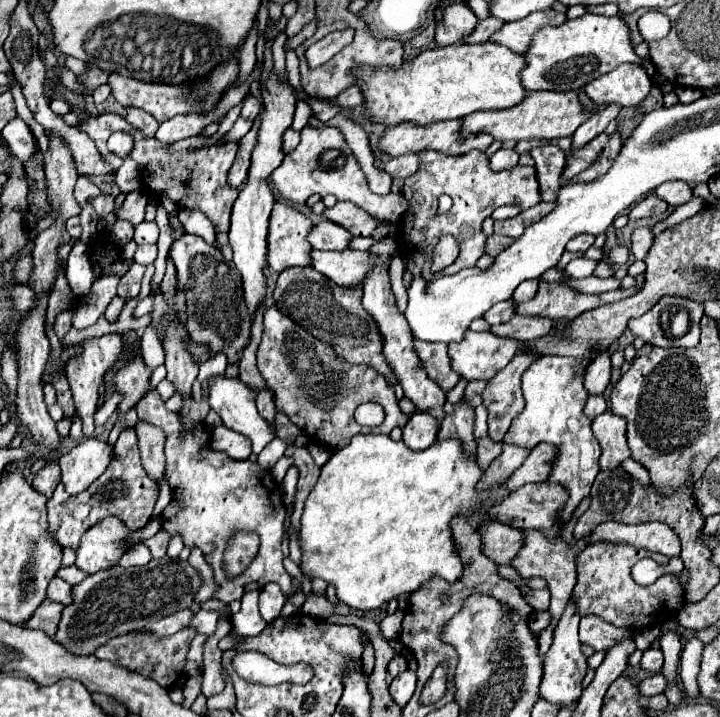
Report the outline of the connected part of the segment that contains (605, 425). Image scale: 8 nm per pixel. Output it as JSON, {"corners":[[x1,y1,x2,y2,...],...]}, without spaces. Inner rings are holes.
{"corners":[[606,411,592,422,592,431,602,449,598,464,602,470,618,468,626,458,630,458,630,450,626,437,626,419]]}

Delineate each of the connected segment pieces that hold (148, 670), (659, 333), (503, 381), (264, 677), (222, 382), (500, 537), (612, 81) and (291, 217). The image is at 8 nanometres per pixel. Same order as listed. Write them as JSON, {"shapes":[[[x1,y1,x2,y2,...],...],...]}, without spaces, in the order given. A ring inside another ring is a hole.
{"shapes":[[[182,628,180,632,176,632,172,636,158,636,158,638,154,632,132,632,132,634,120,636,120,638,112,638,104,646,100,646,96,650,96,658,110,660,112,664,124,666,132,672,138,672,138,674,144,674,146,678,156,680,164,688,172,688,178,682,178,678,182,676,184,656,188,654,188,646,194,636,196,636,194,628]],[[664,296,644,316,632,318,632,322,628,322,628,328,632,330,634,336,642,338,646,344,654,344,660,348,696,346,696,342,700,340,700,318,702,318,702,314,704,314,704,310,702,310,700,302,694,302,688,298,678,298,678,296]],[[520,350,506,368,488,380,484,388,482,398,484,406,488,408,488,436,494,442,502,442,514,416,524,408,520,380,532,362,532,352]],[[256,650,236,652,236,656,232,658,232,666,242,678,250,682,268,684,268,686,282,684,282,682,308,684,312,680,312,666,302,664,302,662,286,666,286,664,274,662,272,658]],[[212,376,210,378,210,386,208,386,208,402,210,408,216,410,224,422,226,428,240,432,244,436,248,436,252,440,252,448,254,454,260,454,264,450,264,446,268,442,272,442,274,438,274,428,268,426,268,422,264,422,254,406,254,392,240,380,240,378,226,378,226,376]],[[490,522,488,526,482,526,480,536,484,554,488,554,496,564,510,566,516,554,524,548,524,530,502,522]],[[624,64,612,70,612,74,604,74,604,78,596,78,584,86,586,94,596,104,622,104,636,106,640,104,652,88,652,78,638,64]],[[274,204,268,232,268,266,274,272,292,266,312,266,308,234,312,220,288,204]]]}

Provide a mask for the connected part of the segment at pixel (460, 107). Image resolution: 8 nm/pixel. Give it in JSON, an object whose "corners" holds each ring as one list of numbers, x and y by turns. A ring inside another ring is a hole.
{"corners":[[486,42,486,44,456,44,446,48,432,48,424,50,420,56,416,56,410,64,402,64,398,70,370,70,364,68,358,72,358,86,362,88,366,106,370,110,370,118,376,122,386,124,400,124,400,122,416,122,416,124,428,124,438,120,452,120,452,118,464,118,472,114,474,110,506,110,512,106,518,106,528,96,526,88,522,86,520,74,526,66,524,54,516,54,508,50,506,46]]}

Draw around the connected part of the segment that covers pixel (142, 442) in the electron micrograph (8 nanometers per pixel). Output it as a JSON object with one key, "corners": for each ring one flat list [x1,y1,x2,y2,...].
{"corners":[[138,420,136,434,144,470,150,474,150,478,156,478,158,482,164,474,164,432,146,420]]}

